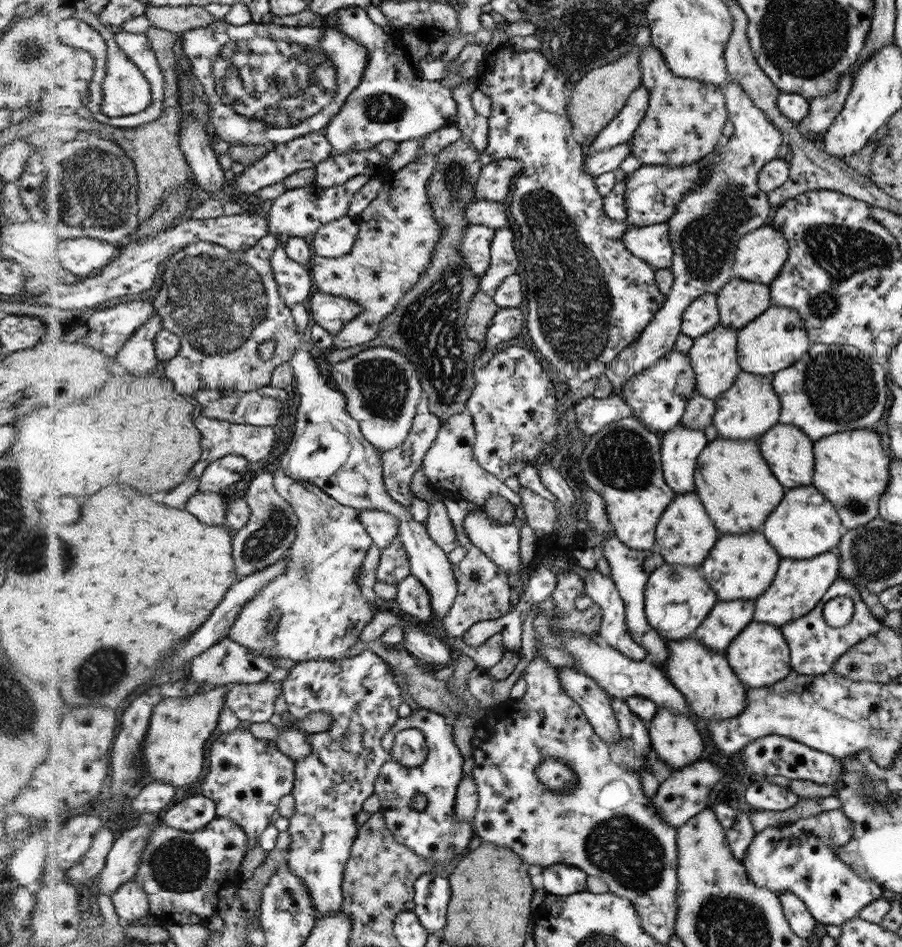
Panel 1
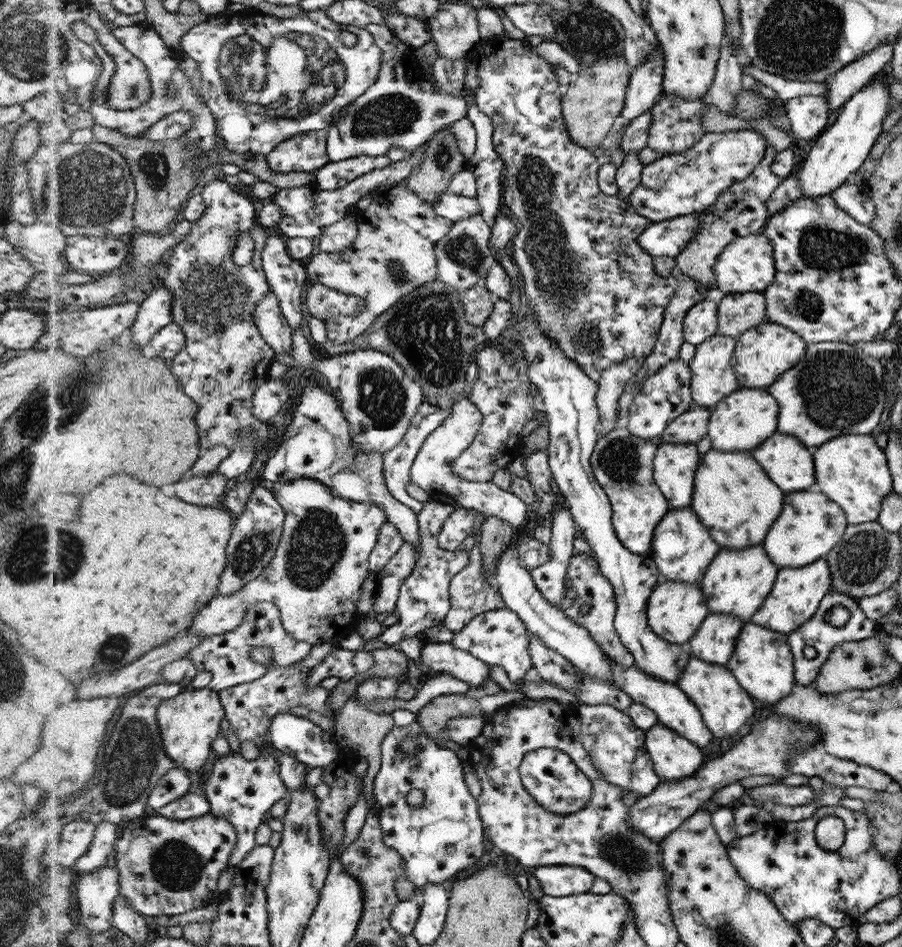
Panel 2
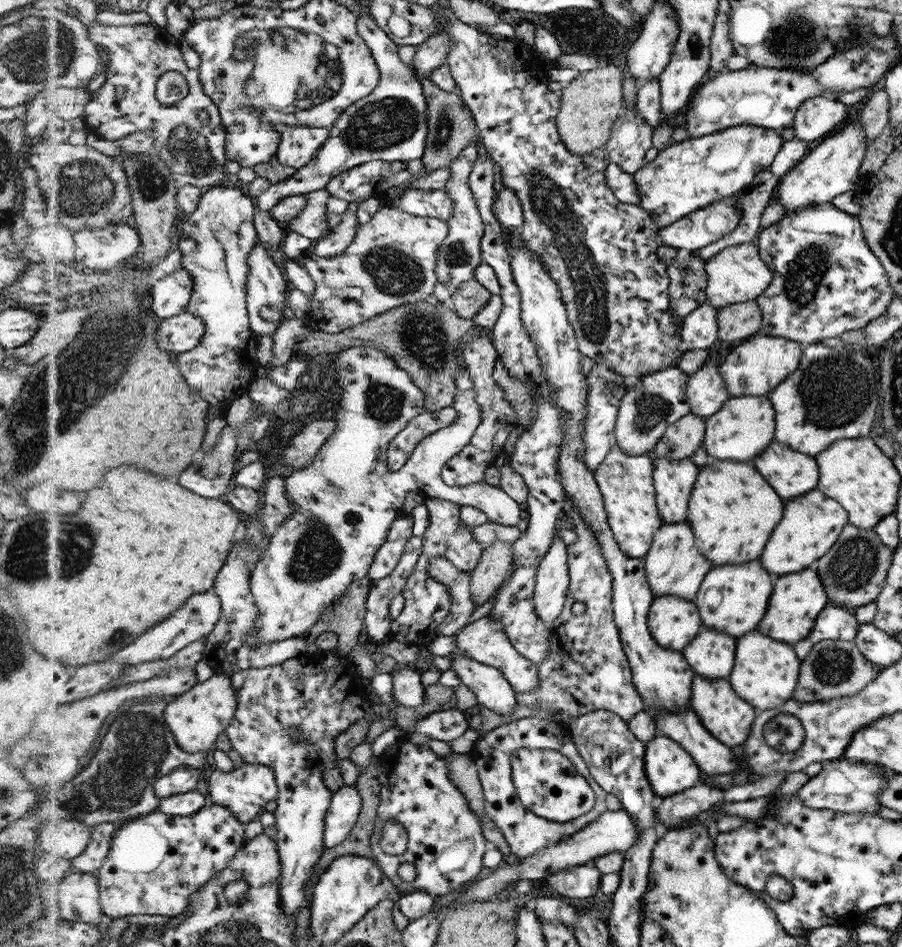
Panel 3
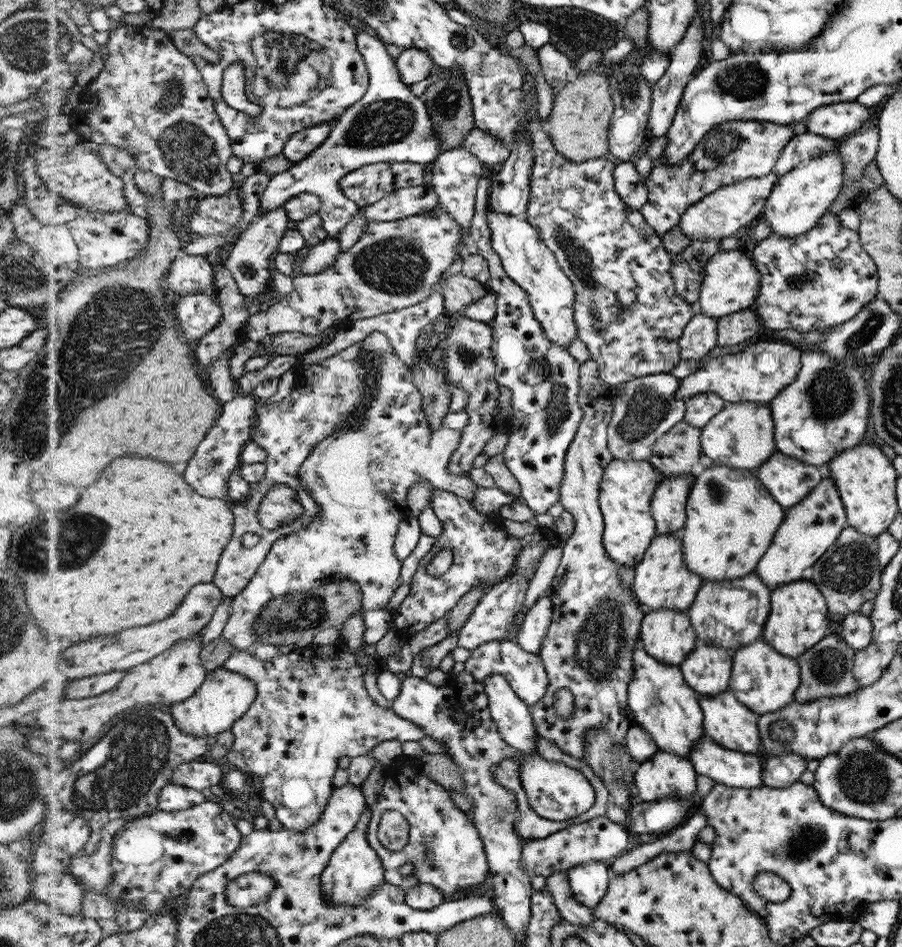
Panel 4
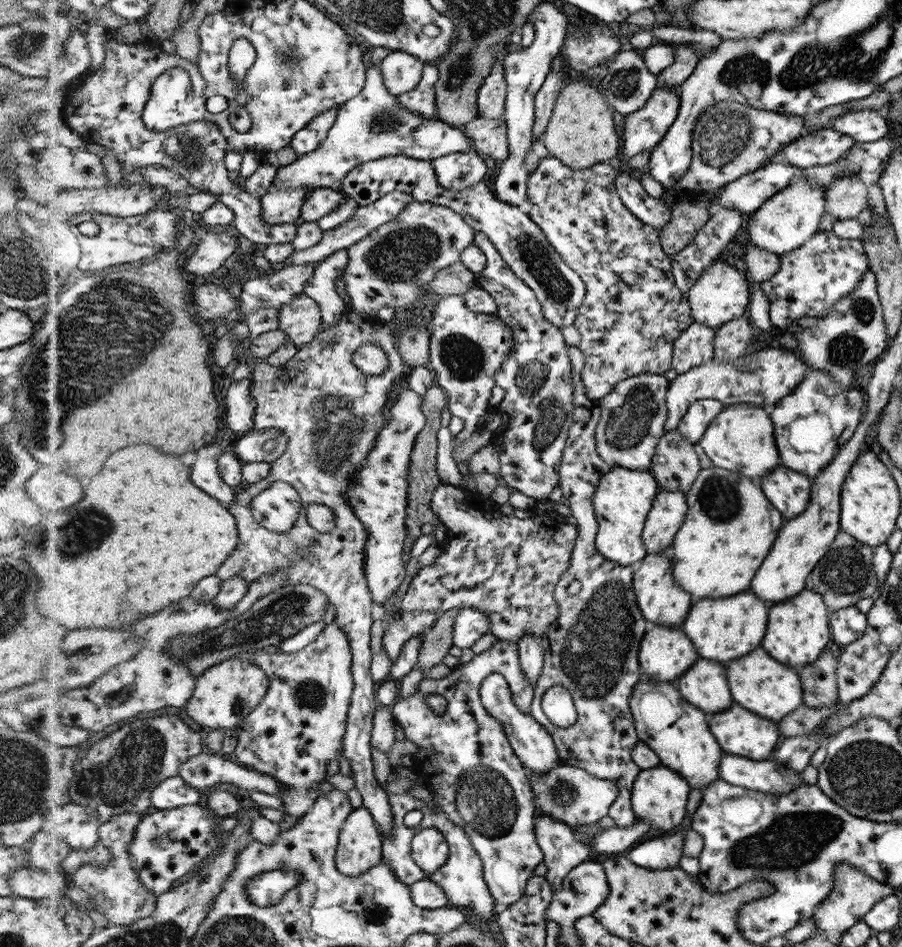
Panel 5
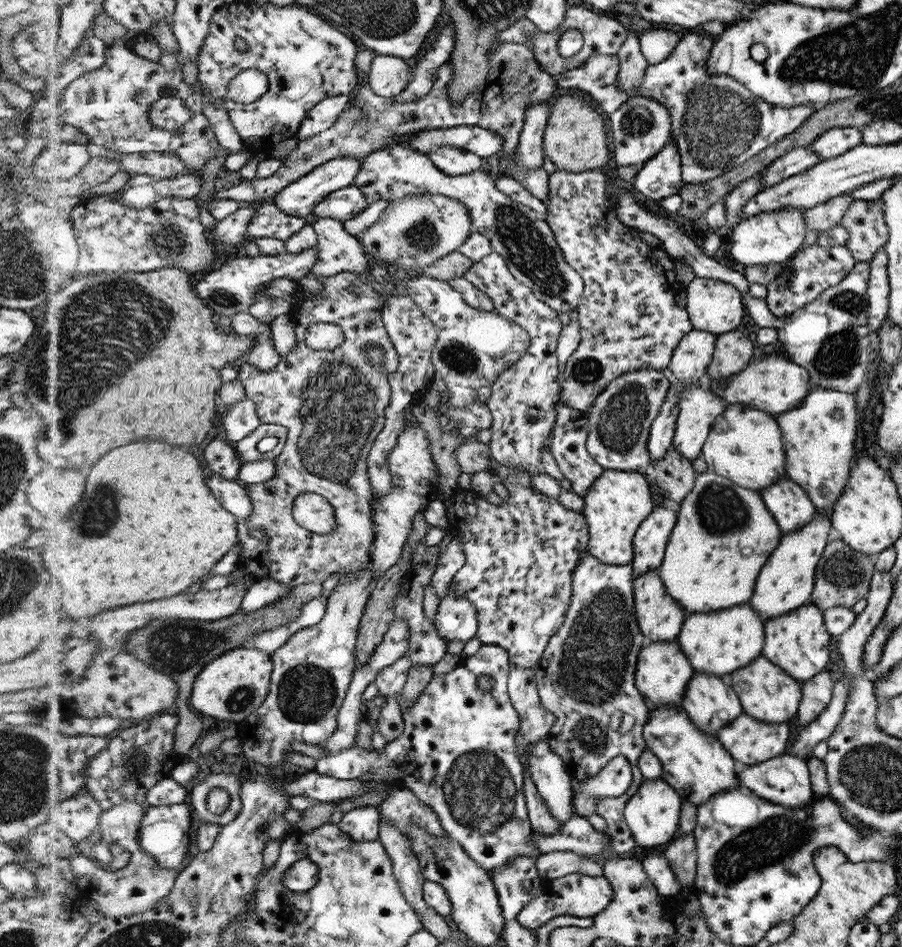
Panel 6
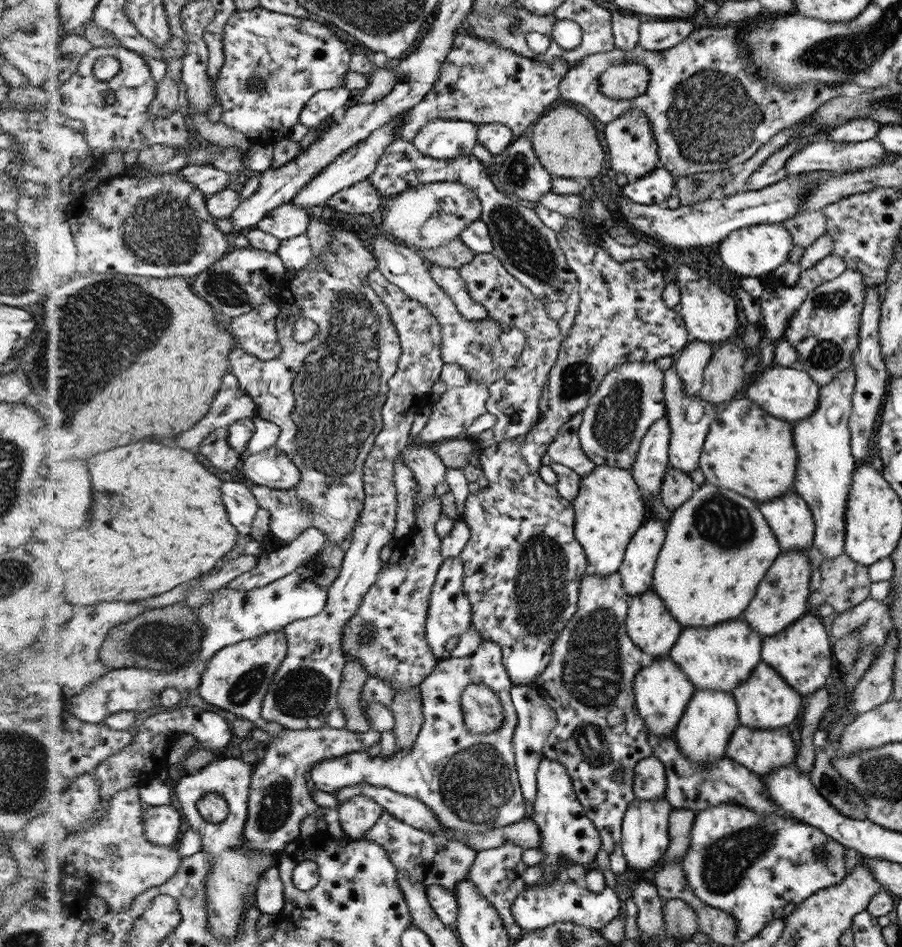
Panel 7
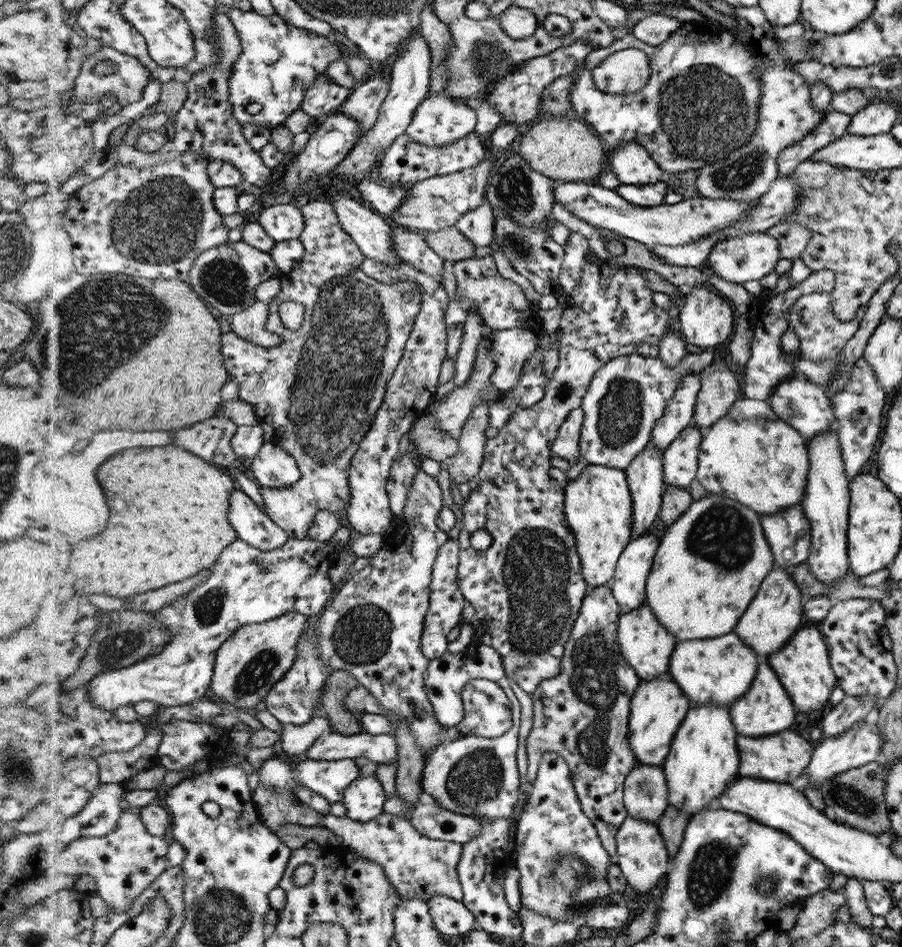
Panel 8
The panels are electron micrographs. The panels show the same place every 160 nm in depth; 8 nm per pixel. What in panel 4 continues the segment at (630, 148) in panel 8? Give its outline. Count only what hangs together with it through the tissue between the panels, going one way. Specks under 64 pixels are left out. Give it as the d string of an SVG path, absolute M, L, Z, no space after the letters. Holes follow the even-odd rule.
M702 2L697 4L695 17L691 20L691 24L688 25L683 41L671 52L670 64L666 72L651 90L651 111L647 126L648 142L660 138L660 136L665 136L668 129L671 128L670 124L673 123L672 120L675 120L687 84L692 80L694 72L698 70L700 58L702 58L702 40L704 40L704 18L702 18L702 8L700 6L702 6Z

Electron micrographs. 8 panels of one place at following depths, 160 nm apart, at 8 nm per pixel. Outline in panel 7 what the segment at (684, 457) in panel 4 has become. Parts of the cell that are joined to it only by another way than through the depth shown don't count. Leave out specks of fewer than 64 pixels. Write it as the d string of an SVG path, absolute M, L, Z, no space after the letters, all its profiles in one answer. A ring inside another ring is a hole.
M670 467L664 475L662 490L658 496L661 497L664 506L674 512L694 494L695 489L696 485L690 474Z

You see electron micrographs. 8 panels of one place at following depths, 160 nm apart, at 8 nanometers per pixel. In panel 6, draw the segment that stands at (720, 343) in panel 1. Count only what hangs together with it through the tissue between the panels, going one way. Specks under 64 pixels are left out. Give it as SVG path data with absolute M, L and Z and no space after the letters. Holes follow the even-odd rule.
M700 386L684 388L676 403L678 419L672 448L686 460L694 461L702 453L716 418L720 418L728 406L728 401Z

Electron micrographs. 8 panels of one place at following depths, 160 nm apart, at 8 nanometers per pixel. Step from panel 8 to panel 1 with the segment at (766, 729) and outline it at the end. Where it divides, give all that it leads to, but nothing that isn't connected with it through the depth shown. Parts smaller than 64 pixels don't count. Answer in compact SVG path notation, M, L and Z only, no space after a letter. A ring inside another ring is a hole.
M753 620L724 651L732 671L749 688L770 686L790 673L791 652L788 652L785 636L772 623Z

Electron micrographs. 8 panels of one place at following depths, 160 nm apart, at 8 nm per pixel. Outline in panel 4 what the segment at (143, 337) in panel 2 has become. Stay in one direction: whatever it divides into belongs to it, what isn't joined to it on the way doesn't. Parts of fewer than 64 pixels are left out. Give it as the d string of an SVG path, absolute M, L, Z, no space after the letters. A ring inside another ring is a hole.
M183 254L171 266L168 275L169 288L181 297L215 290L216 269L210 262L209 255Z

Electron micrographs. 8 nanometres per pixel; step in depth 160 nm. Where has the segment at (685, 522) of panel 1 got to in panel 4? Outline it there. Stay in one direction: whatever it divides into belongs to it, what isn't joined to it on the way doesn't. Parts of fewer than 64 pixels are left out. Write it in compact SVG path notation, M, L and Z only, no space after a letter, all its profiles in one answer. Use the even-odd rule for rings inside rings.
M677 533L654 538L643 560L635 567L636 577L633 592L640 605L648 610L670 609L683 611L691 608L696 592L702 586L702 577L690 570L685 561L683 540Z

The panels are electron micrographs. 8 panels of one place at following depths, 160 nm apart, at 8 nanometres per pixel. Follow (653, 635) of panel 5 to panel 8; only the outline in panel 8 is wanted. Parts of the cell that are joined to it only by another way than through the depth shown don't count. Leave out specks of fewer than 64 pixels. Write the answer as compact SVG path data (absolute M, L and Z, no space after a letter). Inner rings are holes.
M670 674L653 679L642 680L631 698L631 716L629 725L629 745L637 756L637 762L661 766L670 752L670 745L680 724L690 710L687 694L673 681Z

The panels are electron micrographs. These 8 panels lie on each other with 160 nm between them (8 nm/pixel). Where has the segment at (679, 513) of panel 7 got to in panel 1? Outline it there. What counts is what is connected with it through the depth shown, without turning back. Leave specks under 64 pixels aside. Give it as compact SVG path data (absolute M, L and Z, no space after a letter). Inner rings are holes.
M716 437L700 454L698 460L698 468L695 470L695 492L700 494L703 502L708 502L708 510L712 510L711 519L715 524L719 535L726 534L748 534L752 530L758 530L764 520L770 516L770 512L778 506L778 502L784 498L786 488L782 488L782 484L772 476L766 460L762 458L760 450L758 450L758 442L756 439L748 440L732 440Z

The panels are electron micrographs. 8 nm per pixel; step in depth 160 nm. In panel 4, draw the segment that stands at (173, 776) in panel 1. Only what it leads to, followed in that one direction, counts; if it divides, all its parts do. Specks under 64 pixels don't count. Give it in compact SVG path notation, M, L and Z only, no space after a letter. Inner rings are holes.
M223 667L210 672L202 688L190 699L170 708L177 725L192 736L216 736L232 727L242 718L259 697L258 685L244 674Z

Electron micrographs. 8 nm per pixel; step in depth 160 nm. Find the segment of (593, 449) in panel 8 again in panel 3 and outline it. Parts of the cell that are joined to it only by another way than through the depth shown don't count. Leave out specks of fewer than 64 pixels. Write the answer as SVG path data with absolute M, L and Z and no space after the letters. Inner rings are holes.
M674 366L644 375L639 381L630 382L628 394L619 406L619 417L615 425L616 445L631 455L652 452L668 426L691 413L686 394L689 381L690 376L678 366Z

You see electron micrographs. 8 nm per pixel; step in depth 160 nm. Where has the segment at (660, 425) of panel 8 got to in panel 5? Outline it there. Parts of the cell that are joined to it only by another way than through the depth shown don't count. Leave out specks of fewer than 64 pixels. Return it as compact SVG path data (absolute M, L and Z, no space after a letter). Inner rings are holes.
M694 321L675 341L673 369L684 374L714 358L714 350L715 329Z

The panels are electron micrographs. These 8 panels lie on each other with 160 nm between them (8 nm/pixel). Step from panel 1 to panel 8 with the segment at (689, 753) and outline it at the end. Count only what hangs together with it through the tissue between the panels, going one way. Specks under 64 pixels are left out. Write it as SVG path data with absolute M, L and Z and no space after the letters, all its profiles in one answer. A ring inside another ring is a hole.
M628 816L620 826L617 849L618 867L622 869L628 891L633 895L650 892L654 886L656 888L663 881L669 872L666 866L670 862L670 852L666 852L664 841L657 822L653 823Z

